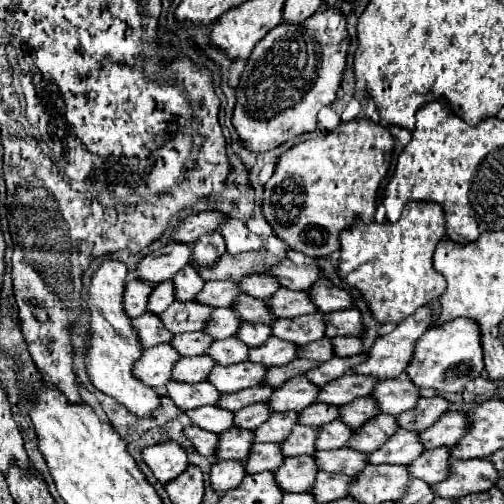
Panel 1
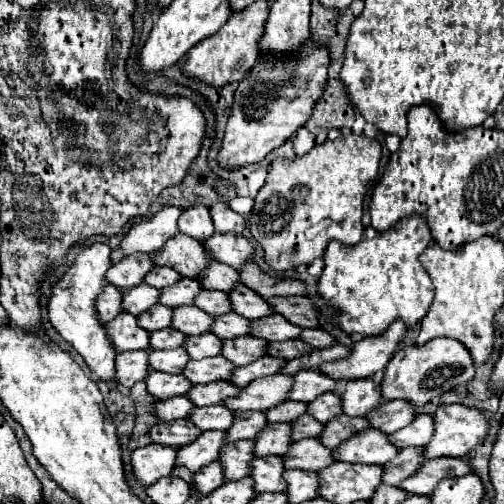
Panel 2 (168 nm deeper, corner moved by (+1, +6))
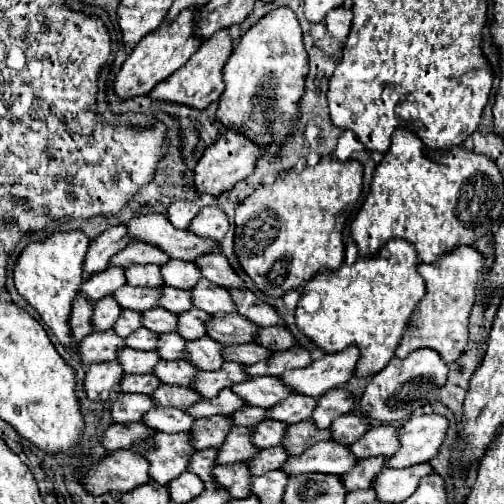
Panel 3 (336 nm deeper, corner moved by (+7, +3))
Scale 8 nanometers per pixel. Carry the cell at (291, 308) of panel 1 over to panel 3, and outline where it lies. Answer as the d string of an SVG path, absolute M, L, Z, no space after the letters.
M200 280L200 284L196 284L196 288L192 290L192 296L196 296L196 308L200 308L208 314L238 312L230 290L216 286L208 280Z

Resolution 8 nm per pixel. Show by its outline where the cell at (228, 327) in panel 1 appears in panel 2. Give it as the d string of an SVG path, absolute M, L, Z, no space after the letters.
M194 305L174 309L174 321L170 323L172 329L178 329L180 333L186 333L186 335L208 333L210 325L212 325L212 317Z

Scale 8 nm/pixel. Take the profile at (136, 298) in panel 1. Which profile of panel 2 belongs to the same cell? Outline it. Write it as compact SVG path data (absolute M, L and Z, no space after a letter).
M106 285L106 289L102 289L102 297L98 297L96 301L96 309L100 321L112 321L122 313L122 291L114 285Z

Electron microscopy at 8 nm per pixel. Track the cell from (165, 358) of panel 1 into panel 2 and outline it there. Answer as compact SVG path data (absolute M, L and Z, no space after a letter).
M126 351L118 353L116 357L116 383L124 389L130 389L136 381L144 381L148 375L148 363L146 355L148 351Z

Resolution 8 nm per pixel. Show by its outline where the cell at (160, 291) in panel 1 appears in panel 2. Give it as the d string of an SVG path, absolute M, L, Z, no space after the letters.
M142 283L142 285L136 285L134 289L128 289L124 291L126 297L122 301L122 307L126 313L134 313L134 315L140 315L144 313L146 309L150 309L152 305L158 303L158 295L160 291Z

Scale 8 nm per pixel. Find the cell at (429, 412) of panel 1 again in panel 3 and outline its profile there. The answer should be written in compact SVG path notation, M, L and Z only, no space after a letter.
M344 414L338 420L334 420L332 424L332 440L340 440L342 444L354 444L356 440L360 440L368 430L370 430L370 418L362 416L362 414Z

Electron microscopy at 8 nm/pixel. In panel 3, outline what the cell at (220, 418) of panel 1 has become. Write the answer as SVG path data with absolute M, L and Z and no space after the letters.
M122 394L112 404L112 418L114 422L140 422L148 410L156 408L156 402L150 396L140 394Z

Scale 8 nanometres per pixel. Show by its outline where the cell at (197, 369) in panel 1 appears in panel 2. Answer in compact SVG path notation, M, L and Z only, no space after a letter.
M178 347L178 349L166 349L166 351L156 351L148 349L148 365L150 369L164 371L164 373L182 373L184 365L188 363L188 353Z

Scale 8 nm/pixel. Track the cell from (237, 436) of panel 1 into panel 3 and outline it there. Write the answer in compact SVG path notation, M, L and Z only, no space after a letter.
M158 432L148 440L136 444L132 450L142 454L150 462L150 476L158 484L168 484L170 480L186 472L190 468L192 454L196 452L196 448L192 446L190 432L180 434Z

